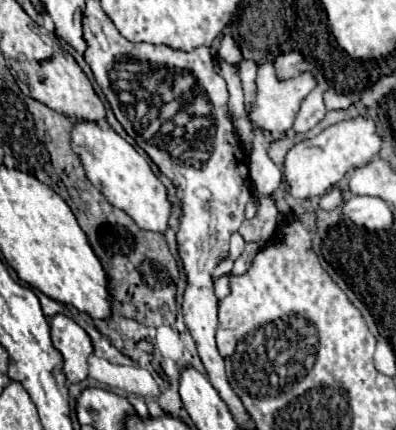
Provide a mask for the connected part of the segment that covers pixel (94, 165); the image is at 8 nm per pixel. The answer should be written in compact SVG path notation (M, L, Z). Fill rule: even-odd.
M75 120L71 130L71 148L79 156L83 170L89 182L115 206L127 212L135 224L143 230L165 232L167 218L171 212L167 190L159 182L159 178L151 172L149 162L115 130L109 126L101 126L97 122Z

